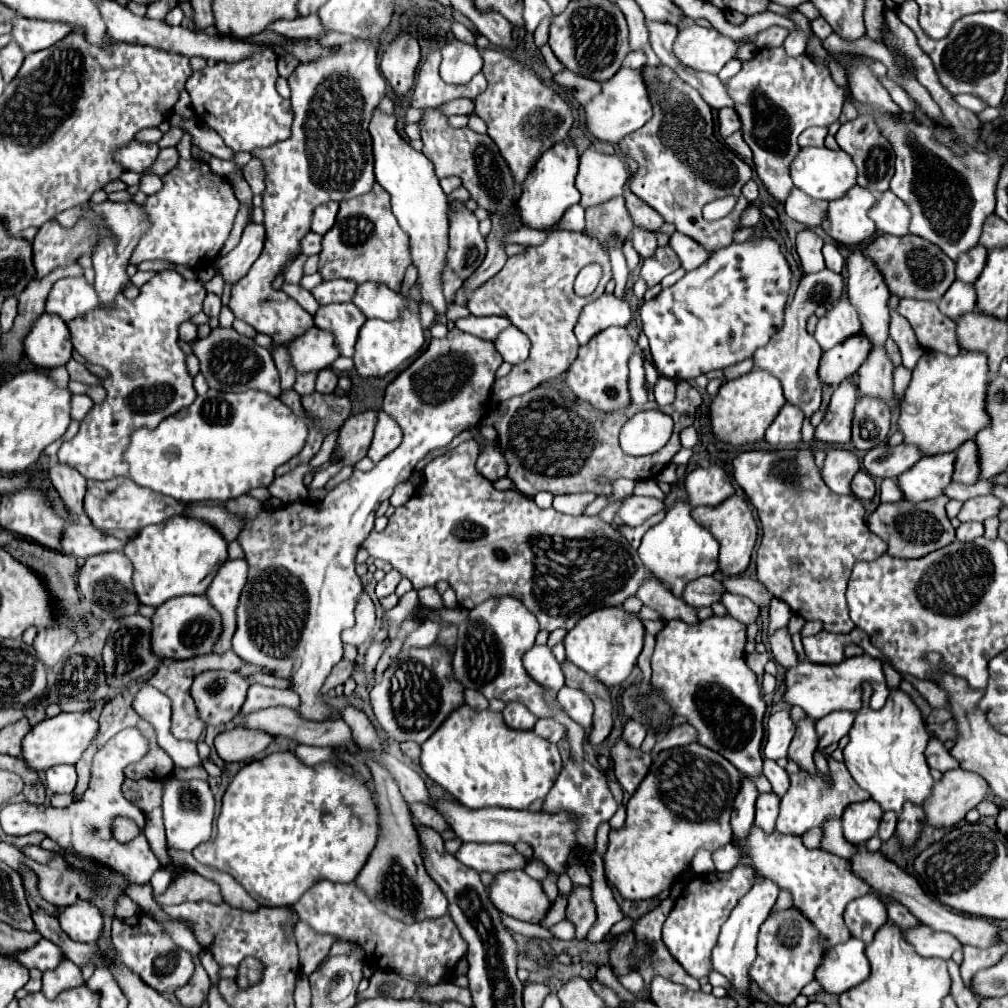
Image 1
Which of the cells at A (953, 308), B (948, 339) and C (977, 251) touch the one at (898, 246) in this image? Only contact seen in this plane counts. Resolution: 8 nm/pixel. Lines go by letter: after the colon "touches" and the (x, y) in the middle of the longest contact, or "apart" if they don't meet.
A: touches (947, 289)
B: touches (919, 299)
C: touches (955, 269)

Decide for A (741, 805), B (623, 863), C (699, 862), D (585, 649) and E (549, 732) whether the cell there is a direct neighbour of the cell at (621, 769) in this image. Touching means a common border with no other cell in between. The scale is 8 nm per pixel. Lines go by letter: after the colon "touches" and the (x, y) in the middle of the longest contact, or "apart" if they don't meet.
A: apart
B: touches (644, 776)
C: apart
D: apart
E: apart

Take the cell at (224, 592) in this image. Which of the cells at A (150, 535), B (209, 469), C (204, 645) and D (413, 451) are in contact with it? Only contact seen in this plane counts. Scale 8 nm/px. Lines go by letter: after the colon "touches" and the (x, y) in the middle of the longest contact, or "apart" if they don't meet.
A: touches (215, 575)
B: apart
C: touches (220, 617)
D: touches (238, 601)

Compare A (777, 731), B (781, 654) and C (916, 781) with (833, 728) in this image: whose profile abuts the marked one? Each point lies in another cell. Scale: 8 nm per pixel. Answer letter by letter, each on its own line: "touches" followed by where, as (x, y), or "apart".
A: apart
B: apart
C: touches (852, 723)

